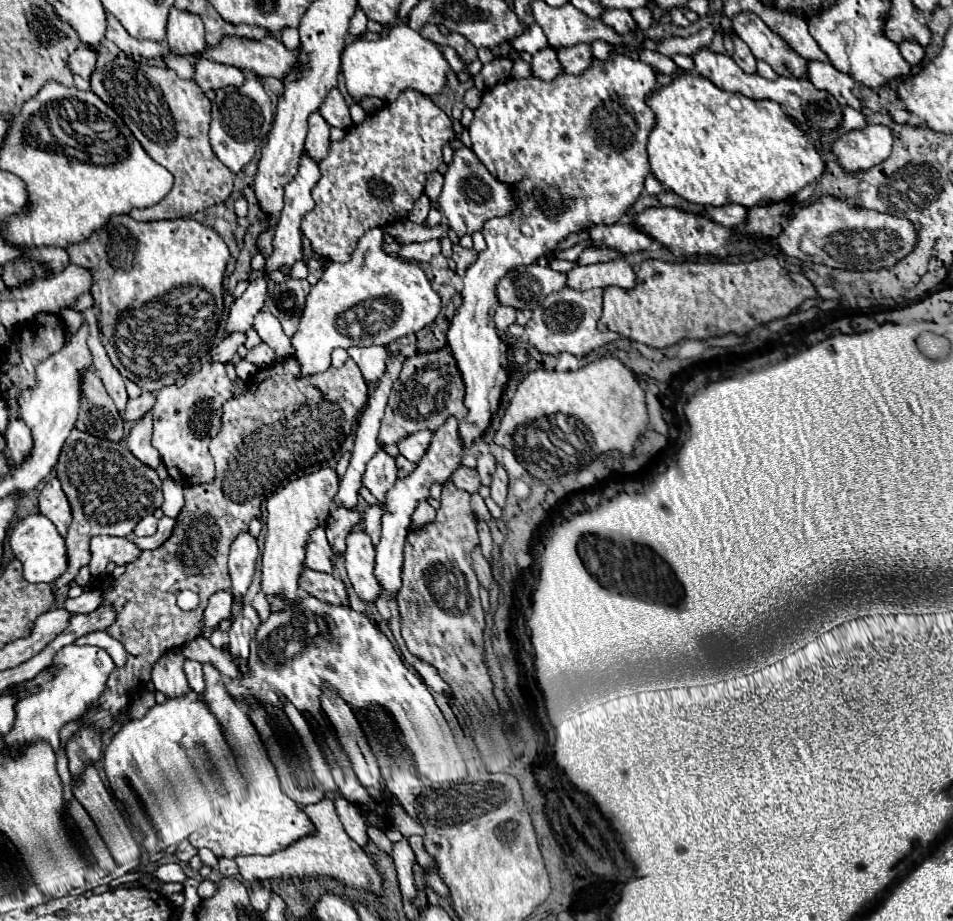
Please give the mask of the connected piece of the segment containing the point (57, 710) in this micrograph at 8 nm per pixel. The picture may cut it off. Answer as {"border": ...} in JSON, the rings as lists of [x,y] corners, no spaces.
{"border":[[[69,644],[57,652],[53,658],[53,664],[49,670],[43,670],[33,682],[27,682],[23,686],[41,686],[37,694],[31,694],[25,700],[19,700],[15,706],[17,720],[13,730],[5,736],[5,744],[31,744],[37,742],[39,738],[45,740],[55,752],[59,749],[59,730],[71,722],[81,718],[87,710],[91,710],[97,702],[99,696],[105,690],[107,678],[113,672],[115,664],[107,650],[99,646],[77,646]]]}

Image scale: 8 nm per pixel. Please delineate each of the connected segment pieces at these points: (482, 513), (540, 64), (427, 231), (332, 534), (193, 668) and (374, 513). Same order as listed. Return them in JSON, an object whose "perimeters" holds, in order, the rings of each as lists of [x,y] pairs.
{"perimeters":[[[[473,494],[473,496],[471,496],[471,506],[473,506],[473,512],[477,514],[477,518],[481,518],[483,522],[487,522],[487,524],[489,524],[491,514],[489,514],[489,510],[487,510],[485,500],[483,500],[483,496],[481,496],[481,494]]],[[[543,48],[543,50],[535,52],[529,66],[531,66],[531,76],[535,76],[539,80],[547,80],[547,82],[553,80],[555,76],[563,74],[553,48]]],[[[408,219],[388,224],[385,230],[387,230],[387,234],[391,234],[399,242],[403,242],[403,245],[413,242],[425,242],[432,239],[440,240],[448,236],[448,225],[445,223],[428,228],[424,225],[417,225]]],[[[333,506],[325,530],[327,530],[327,538],[329,538],[329,544],[333,546],[335,556],[345,552],[345,538],[357,522],[361,522],[361,514],[357,512],[357,508],[341,510],[341,506]]],[[[187,660],[187,662],[185,662],[185,674],[187,674],[189,686],[191,686],[195,692],[203,692],[203,690],[205,690],[205,676],[203,676],[203,670],[201,670],[201,664],[199,664],[199,662]]],[[[371,506],[365,516],[363,516],[363,524],[365,524],[365,532],[371,536],[373,544],[379,542],[379,534],[381,534],[381,514],[383,514],[383,506]]]]}

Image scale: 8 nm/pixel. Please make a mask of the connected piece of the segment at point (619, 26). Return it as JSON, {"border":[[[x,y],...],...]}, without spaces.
{"border":[[[605,10],[601,20],[615,28],[619,34],[627,34],[627,32],[635,32],[637,30],[637,22],[633,20],[629,10]]]}

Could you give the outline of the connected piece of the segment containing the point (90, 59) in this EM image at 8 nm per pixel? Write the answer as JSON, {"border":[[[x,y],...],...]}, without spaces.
{"border":[[[79,46],[73,54],[69,54],[67,62],[69,62],[69,70],[71,74],[79,74],[81,78],[89,78],[93,68],[95,68],[95,60],[97,60],[97,52]]]}

